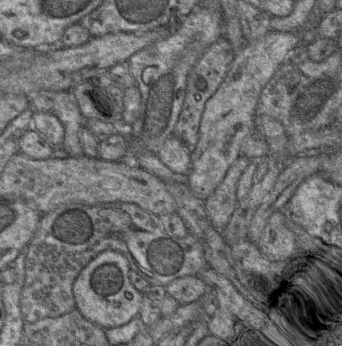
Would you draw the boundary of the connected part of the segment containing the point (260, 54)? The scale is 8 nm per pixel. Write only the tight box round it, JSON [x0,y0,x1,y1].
[187,31,303,200]

